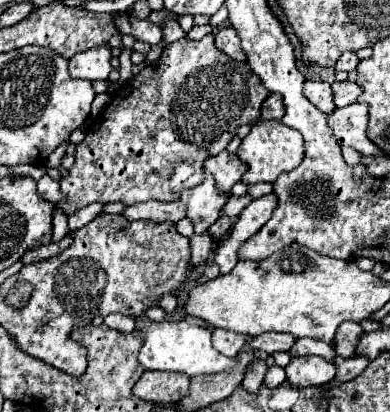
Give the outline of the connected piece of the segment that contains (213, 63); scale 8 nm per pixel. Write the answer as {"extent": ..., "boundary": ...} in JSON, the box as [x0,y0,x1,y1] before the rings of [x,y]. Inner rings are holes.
{"extent":[55,32,267,216],"boundary":[[[213,32],[203,36],[199,42],[181,38],[169,44],[161,58],[139,72],[131,84],[121,88],[111,98],[103,114],[91,124],[85,140],[77,144],[75,164],[69,168],[67,178],[59,180],[63,200],[55,206],[65,216],[71,216],[79,208],[93,202],[137,204],[147,200],[177,200],[183,190],[205,180],[205,158],[223,152],[229,140],[237,134],[239,126],[259,120],[261,104],[267,94],[267,88],[251,72],[247,62],[237,62],[215,46]]]}

